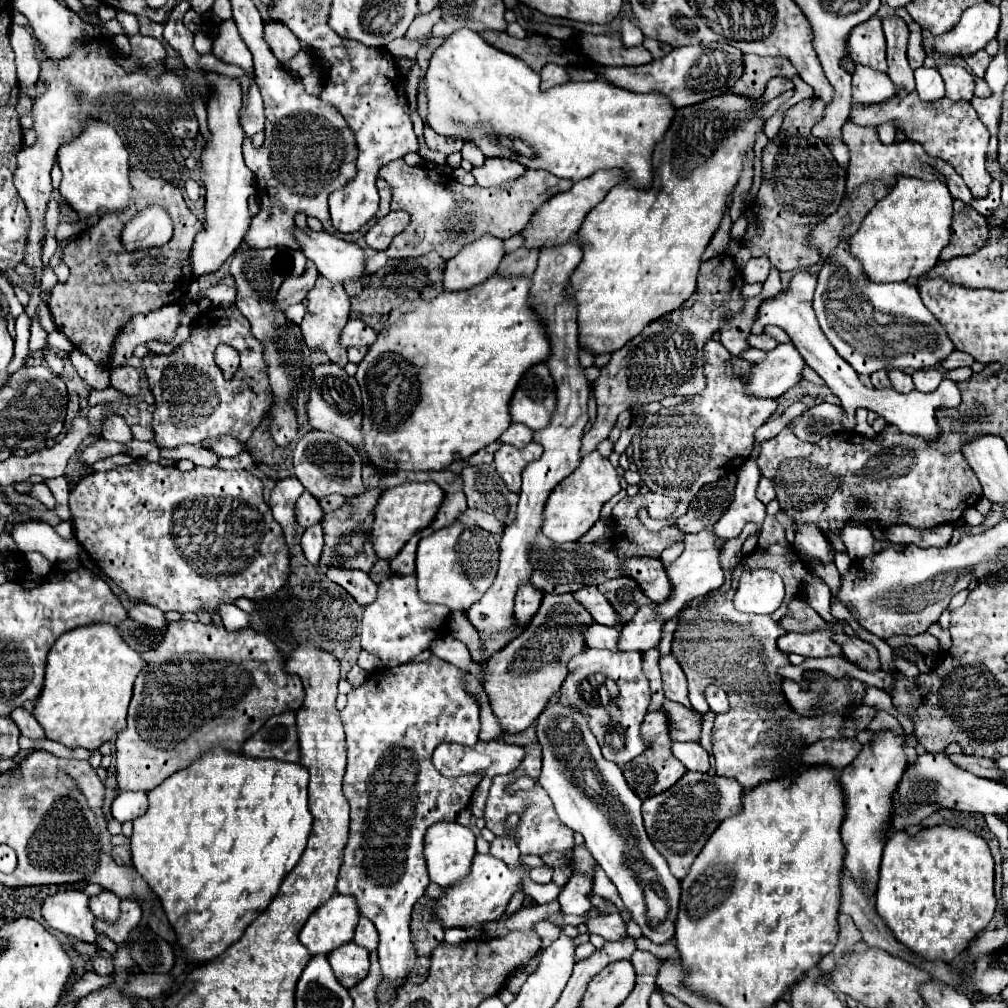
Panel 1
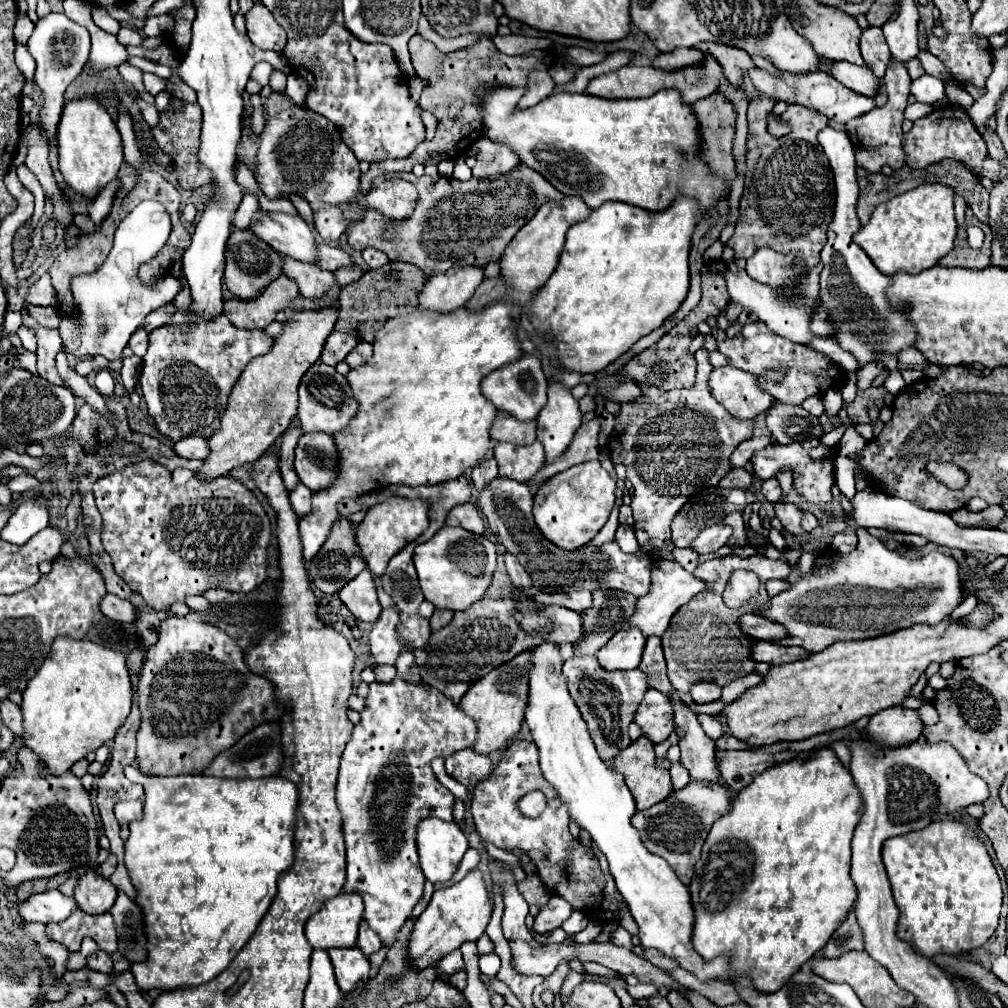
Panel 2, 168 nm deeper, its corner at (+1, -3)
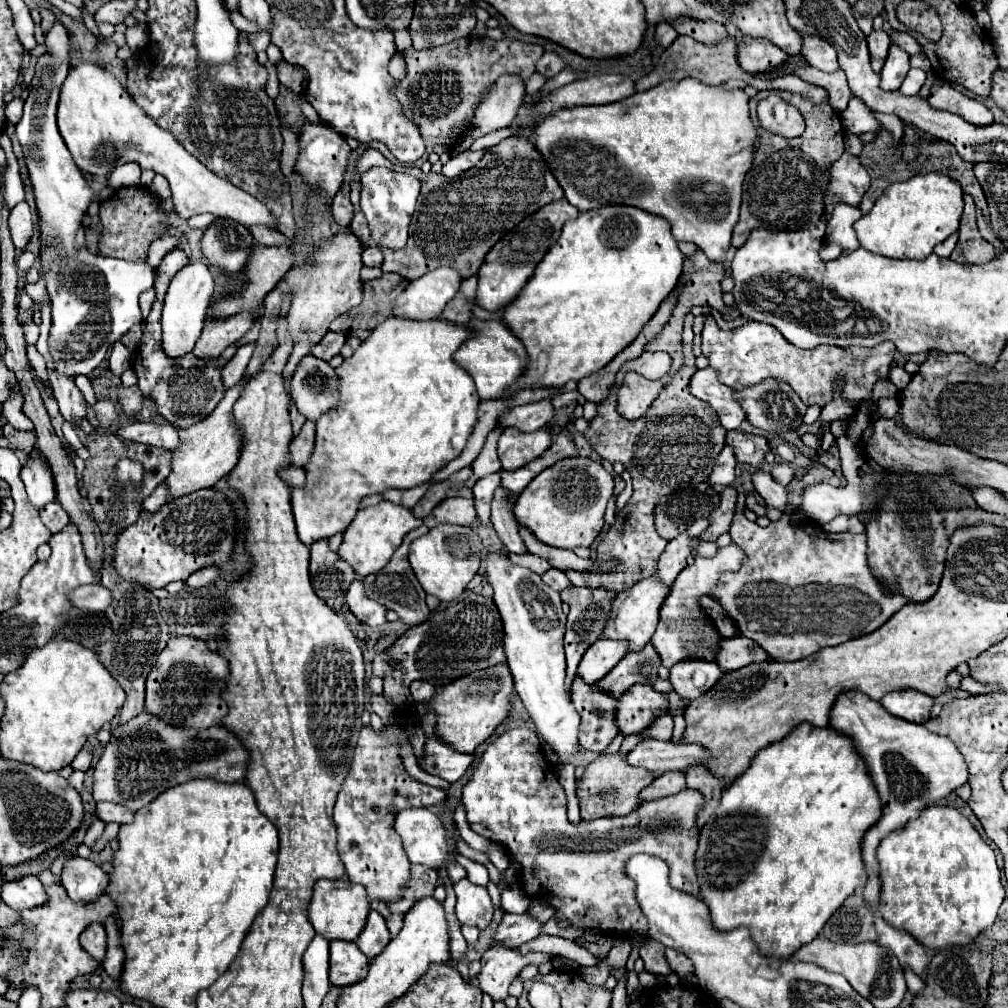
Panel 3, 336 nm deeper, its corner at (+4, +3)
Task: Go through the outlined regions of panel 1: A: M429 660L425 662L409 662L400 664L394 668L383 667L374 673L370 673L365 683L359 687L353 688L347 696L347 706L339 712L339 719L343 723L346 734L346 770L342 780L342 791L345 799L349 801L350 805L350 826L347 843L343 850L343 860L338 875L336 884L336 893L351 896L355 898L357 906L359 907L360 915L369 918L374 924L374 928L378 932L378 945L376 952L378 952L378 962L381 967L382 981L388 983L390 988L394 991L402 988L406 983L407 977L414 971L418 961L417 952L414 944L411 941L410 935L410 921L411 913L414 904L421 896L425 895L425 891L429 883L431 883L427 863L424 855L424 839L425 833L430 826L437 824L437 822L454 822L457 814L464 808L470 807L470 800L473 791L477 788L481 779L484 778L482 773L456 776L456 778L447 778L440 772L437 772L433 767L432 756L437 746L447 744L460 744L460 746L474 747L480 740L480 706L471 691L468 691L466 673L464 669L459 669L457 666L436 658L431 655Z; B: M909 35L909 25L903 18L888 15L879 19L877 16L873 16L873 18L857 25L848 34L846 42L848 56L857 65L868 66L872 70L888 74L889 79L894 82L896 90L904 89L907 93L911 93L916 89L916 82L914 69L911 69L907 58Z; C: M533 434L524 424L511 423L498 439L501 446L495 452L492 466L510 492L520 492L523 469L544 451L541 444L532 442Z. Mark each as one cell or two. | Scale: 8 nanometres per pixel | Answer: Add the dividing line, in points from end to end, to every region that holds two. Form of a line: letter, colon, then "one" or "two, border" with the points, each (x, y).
A: one
B: two, border (880, 19), (885, 38), (886, 72)
C: two, border (531, 440), (523, 447), (501, 443)

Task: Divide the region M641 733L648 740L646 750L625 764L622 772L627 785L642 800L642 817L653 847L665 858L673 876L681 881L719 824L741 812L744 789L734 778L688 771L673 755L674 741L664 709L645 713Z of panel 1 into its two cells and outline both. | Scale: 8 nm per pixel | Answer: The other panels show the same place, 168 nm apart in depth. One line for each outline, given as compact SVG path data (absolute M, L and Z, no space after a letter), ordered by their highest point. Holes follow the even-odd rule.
M664 709L651 710L645 713L645 718L641 723L641 733L645 740L648 740L646 750L630 760L628 764L625 764L622 772L627 785L633 789L633 793L639 796L640 800L645 801L646 798L653 797L671 788L688 770L673 755L672 745L674 741L671 740L669 717Z
M687 771L671 788L642 801L647 834L675 878L679 881L685 879L693 861L719 824L741 812L743 794L743 787L734 778Z

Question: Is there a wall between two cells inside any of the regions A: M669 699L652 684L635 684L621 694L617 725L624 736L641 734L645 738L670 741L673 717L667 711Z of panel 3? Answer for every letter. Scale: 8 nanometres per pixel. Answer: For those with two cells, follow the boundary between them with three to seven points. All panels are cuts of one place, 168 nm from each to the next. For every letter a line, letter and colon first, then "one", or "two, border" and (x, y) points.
A: two, border (666, 711), (653, 722), (641, 734)

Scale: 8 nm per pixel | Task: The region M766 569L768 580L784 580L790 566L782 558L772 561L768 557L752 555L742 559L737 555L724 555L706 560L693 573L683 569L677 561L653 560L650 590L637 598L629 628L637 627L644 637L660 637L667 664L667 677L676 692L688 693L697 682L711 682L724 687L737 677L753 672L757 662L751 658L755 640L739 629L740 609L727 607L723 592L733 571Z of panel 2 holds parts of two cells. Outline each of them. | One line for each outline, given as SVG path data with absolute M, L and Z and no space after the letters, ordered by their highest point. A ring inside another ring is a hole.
M757 554L744 559L737 555L714 557L696 567L693 575L706 582L707 588L676 611L668 629L660 637L667 677L676 692L688 693L697 682L711 682L724 687L737 677L749 675L756 667L757 662L751 658L755 640L749 639L739 629L740 609L730 609L723 601L723 592L730 576L740 569L766 569L766 582L784 580L790 574L790 566L782 558L772 561Z
M653 560L650 590L648 590L647 595L641 595L640 598L637 598L634 614L632 614L631 620L627 621L627 626L629 628L637 627L644 637L647 638L652 636L661 637L668 629L676 611L684 604L689 603L690 599L695 598L696 595L700 594L700 591L706 588L706 582L683 569L677 561Z

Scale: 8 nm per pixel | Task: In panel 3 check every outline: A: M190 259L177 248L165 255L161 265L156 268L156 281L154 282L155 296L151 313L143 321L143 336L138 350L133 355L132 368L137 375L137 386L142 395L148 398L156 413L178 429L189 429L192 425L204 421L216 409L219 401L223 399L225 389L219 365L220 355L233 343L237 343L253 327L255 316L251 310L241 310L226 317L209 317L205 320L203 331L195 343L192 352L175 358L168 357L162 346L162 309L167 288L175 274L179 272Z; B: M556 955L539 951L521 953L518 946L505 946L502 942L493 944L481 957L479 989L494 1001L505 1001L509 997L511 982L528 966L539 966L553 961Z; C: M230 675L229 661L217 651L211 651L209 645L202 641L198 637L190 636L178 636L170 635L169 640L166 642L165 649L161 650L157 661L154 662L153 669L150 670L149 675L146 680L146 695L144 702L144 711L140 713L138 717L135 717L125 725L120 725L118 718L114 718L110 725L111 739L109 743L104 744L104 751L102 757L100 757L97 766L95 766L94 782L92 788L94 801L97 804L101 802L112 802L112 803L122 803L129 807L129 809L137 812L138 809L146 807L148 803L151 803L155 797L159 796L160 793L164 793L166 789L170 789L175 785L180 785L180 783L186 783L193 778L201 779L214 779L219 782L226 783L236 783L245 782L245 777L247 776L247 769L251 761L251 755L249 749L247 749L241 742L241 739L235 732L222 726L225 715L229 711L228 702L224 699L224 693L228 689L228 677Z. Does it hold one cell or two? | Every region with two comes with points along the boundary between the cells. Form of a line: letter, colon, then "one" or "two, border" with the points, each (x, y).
A: two, border (192, 351), (196, 356), (202, 358), (219, 356)
B: one
C: two, border (144, 711), (172, 727), (202, 731), (207, 727), (221, 726)

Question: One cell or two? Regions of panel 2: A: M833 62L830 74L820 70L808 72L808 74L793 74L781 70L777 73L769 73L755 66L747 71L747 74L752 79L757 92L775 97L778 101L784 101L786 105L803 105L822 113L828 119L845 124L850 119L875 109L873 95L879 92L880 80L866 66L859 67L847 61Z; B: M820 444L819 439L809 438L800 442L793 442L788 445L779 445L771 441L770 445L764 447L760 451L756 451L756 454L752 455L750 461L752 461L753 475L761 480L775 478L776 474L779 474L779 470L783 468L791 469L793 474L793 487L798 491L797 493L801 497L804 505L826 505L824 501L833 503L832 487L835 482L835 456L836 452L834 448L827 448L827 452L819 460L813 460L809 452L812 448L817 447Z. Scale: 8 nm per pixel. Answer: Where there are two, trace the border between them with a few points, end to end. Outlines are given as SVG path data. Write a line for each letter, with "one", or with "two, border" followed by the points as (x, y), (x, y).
A: two, border (830, 73), (849, 89), (872, 98)
B: one

